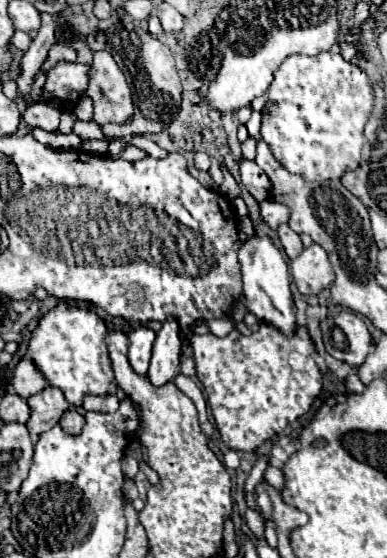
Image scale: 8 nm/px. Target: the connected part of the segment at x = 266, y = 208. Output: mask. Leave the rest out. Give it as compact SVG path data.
M264 200L260 202L260 214L270 228L278 228L282 222L288 222L290 208L274 200Z

